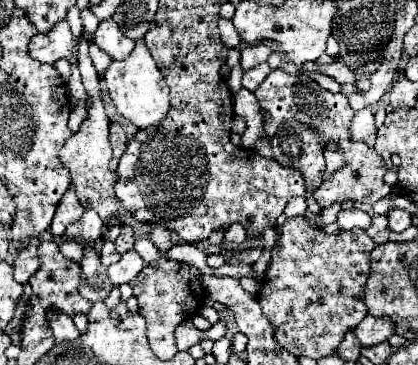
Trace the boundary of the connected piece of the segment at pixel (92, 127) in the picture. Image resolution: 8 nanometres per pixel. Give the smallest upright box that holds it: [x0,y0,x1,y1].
[59,38,119,222]

